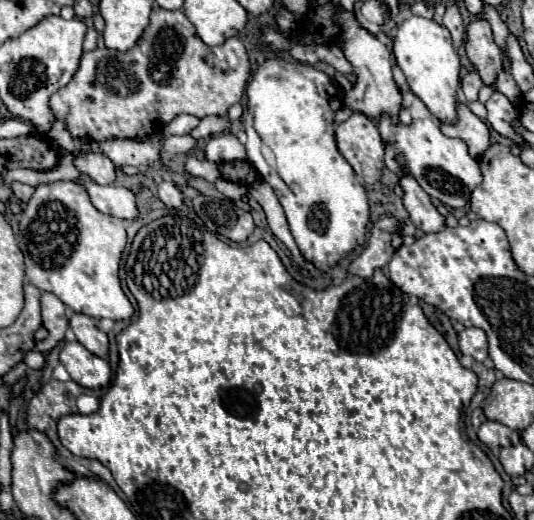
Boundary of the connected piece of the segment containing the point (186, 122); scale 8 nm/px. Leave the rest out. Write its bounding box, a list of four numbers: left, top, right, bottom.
[164,115,200,135]

